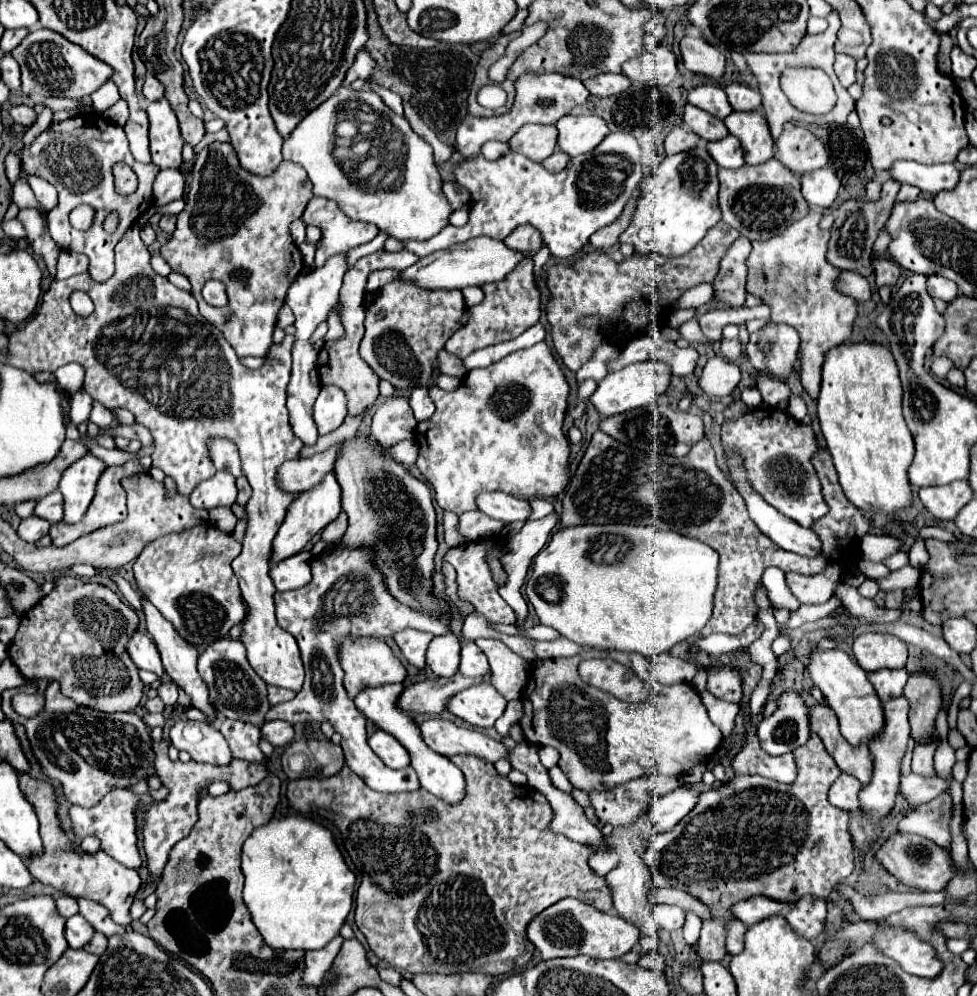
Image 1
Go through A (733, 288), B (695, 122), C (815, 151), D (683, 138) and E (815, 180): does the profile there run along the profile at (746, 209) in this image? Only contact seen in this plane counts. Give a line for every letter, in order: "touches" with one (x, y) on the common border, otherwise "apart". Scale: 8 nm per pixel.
A: touches (746, 237)
B: apart
C: touches (781, 163)
D: apart
E: touches (804, 197)

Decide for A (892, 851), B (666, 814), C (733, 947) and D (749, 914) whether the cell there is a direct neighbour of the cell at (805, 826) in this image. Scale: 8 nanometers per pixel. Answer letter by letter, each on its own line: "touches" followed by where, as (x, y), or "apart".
A: apart
B: touches (681, 818)
C: touches (726, 934)
D: touches (755, 896)

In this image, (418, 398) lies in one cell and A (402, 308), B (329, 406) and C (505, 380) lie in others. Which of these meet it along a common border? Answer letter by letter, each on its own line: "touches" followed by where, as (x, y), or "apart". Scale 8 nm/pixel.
A: touches (420, 385)
B: apart
C: touches (434, 406)

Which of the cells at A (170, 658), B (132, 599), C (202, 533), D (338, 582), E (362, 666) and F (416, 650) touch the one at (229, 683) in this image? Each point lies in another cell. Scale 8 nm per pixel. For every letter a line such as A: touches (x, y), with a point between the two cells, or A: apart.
A: touches (207, 688)
B: apart
C: touches (218, 638)
D: touches (266, 713)
E: apart
F: apart

